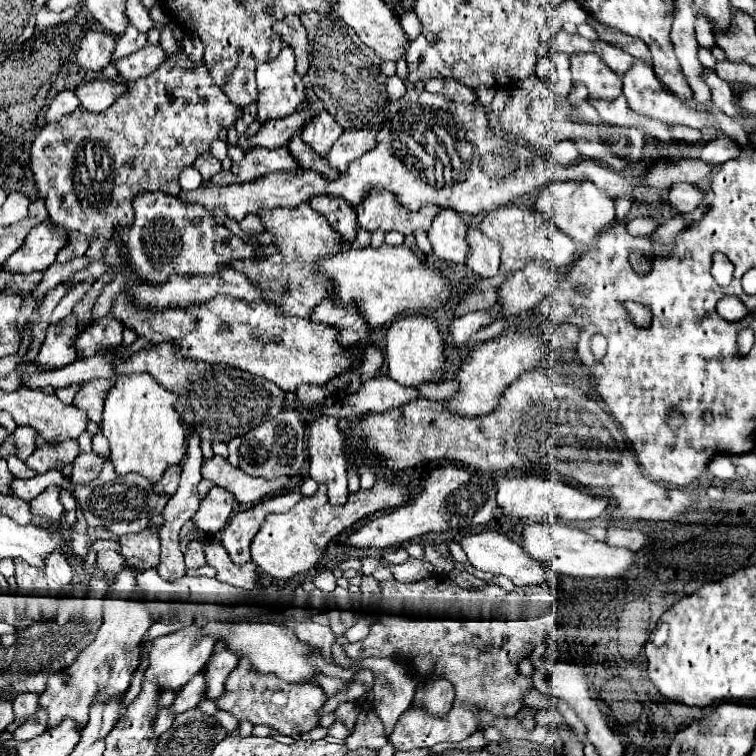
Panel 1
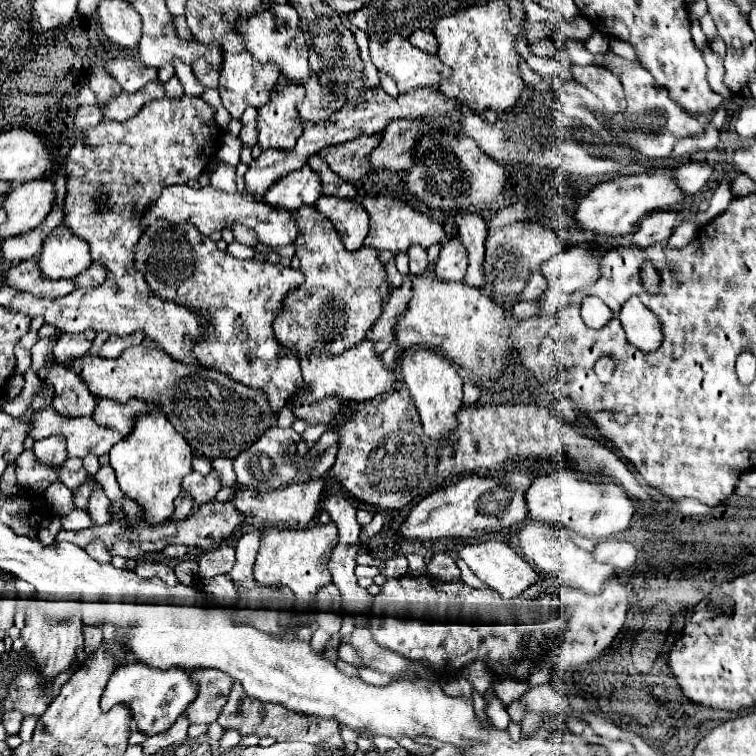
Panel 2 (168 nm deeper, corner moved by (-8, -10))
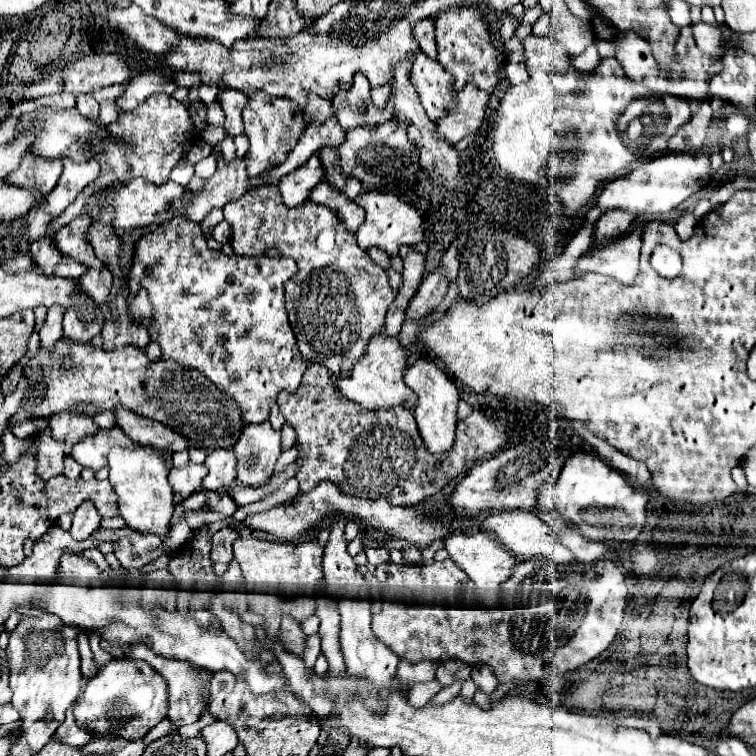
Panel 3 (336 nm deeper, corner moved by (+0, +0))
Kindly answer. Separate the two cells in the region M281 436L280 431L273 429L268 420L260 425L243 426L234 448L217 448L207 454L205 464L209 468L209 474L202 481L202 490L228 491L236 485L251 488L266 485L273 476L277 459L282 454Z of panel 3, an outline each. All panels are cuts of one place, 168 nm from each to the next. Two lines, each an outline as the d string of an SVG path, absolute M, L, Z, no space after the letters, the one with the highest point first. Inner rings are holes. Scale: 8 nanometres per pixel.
M269 421L243 426L234 456L237 457L237 485L263 487L272 478L282 451L282 434Z
M217 448L207 454L206 468L209 468L209 474L206 474L202 481L202 490L219 491L230 490L237 485L238 469L237 457L234 456L234 448Z

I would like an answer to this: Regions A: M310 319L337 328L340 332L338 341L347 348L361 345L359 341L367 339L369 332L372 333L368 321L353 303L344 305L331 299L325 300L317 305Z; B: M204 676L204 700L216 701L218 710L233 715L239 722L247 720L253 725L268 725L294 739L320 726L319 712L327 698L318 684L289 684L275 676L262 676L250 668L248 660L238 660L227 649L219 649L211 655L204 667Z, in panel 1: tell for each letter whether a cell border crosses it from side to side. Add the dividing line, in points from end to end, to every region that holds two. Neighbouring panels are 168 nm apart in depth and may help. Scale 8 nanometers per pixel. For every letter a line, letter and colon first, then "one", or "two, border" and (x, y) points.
A: one
B: two, border (238, 660), (225, 678), (224, 689), (217, 697), (217, 700)

